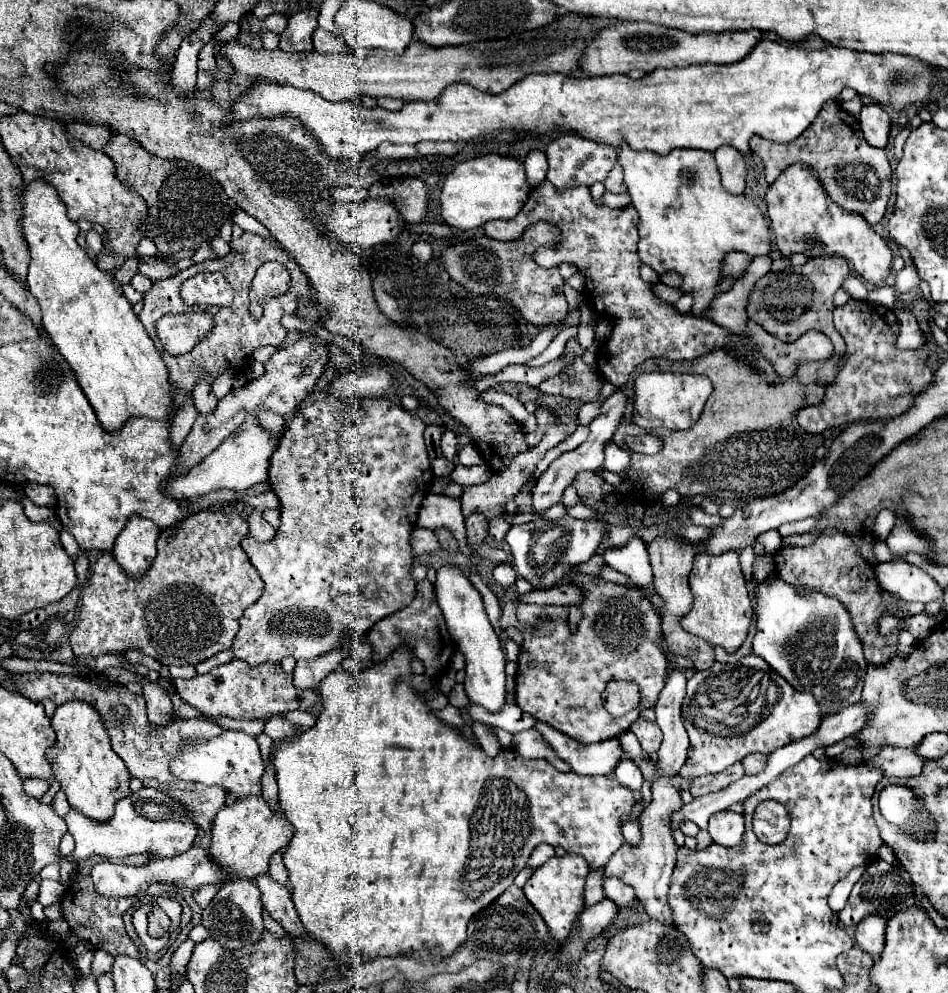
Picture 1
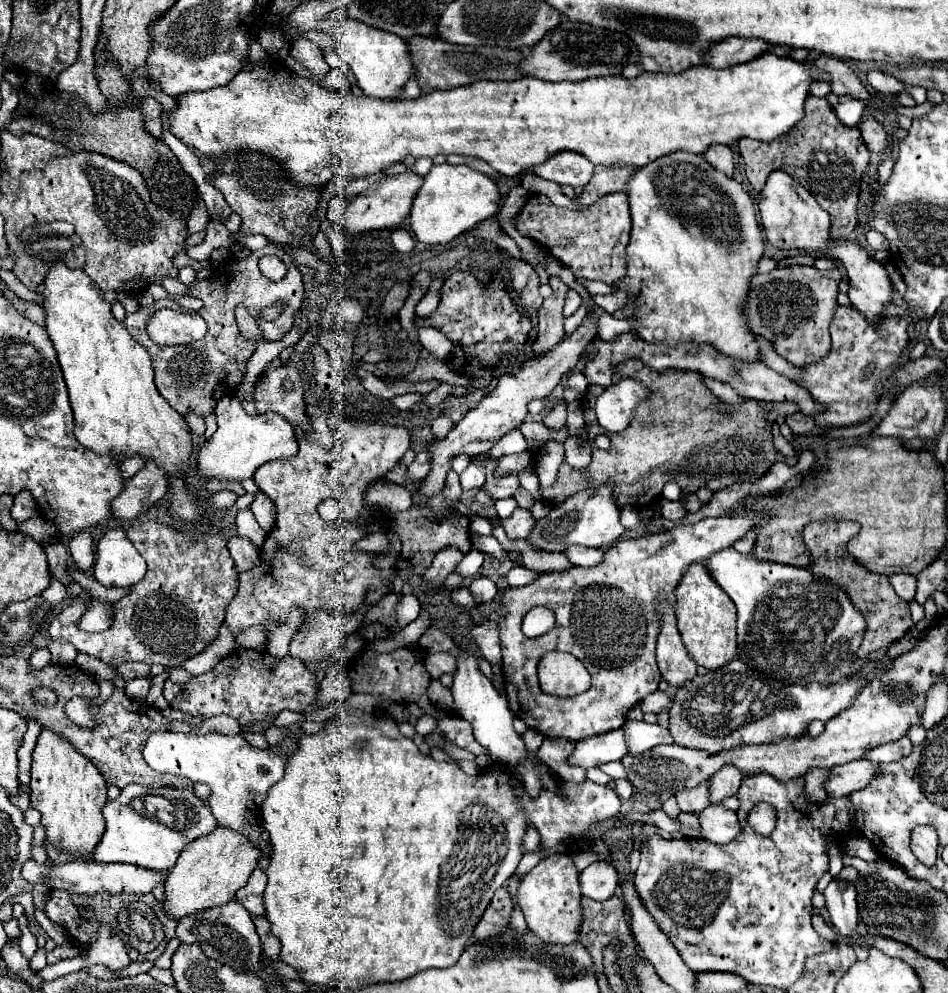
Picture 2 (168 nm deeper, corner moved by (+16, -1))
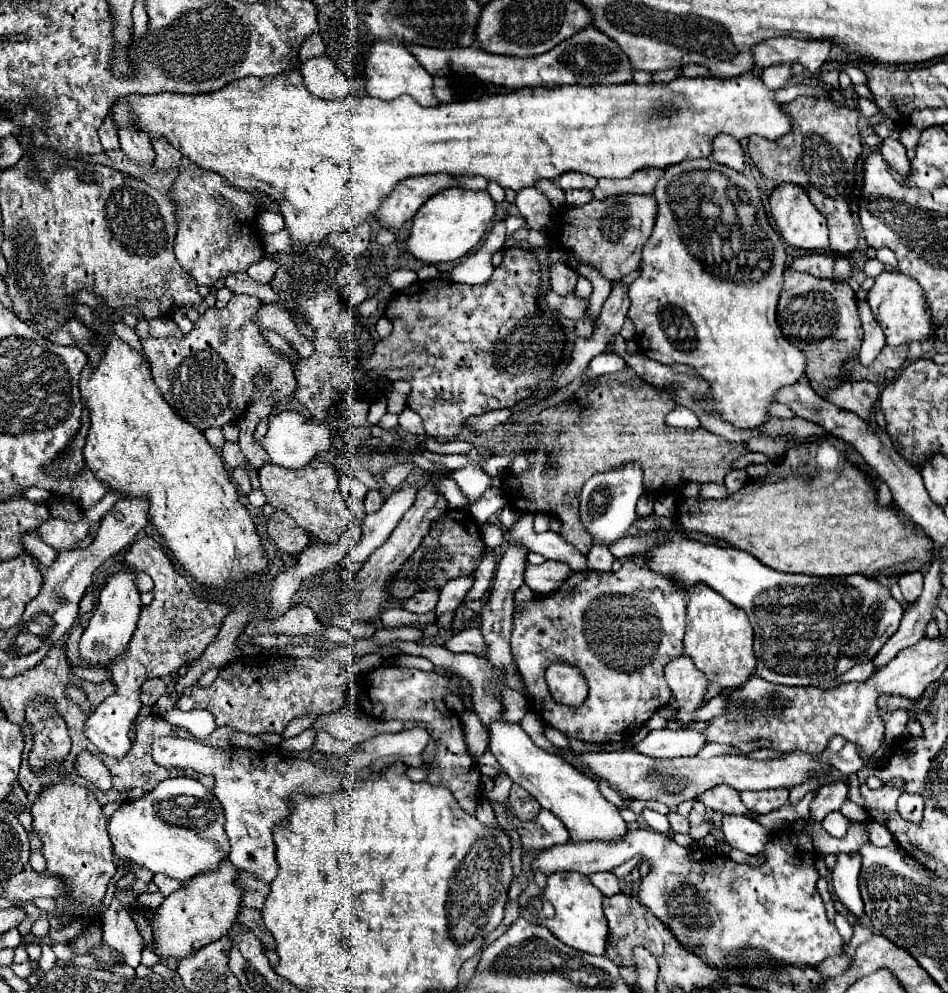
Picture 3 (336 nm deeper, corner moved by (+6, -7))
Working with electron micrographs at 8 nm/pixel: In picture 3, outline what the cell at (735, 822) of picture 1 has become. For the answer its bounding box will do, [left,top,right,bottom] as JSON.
[722,816,770,854]

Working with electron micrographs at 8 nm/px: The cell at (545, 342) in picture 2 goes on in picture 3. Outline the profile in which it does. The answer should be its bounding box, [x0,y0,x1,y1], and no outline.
[550,262,578,296]

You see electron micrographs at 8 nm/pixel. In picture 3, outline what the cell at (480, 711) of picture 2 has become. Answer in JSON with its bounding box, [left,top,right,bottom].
[488,718,628,842]

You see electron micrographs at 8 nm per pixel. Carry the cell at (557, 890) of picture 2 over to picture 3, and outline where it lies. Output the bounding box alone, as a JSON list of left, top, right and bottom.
[526,872,608,954]

